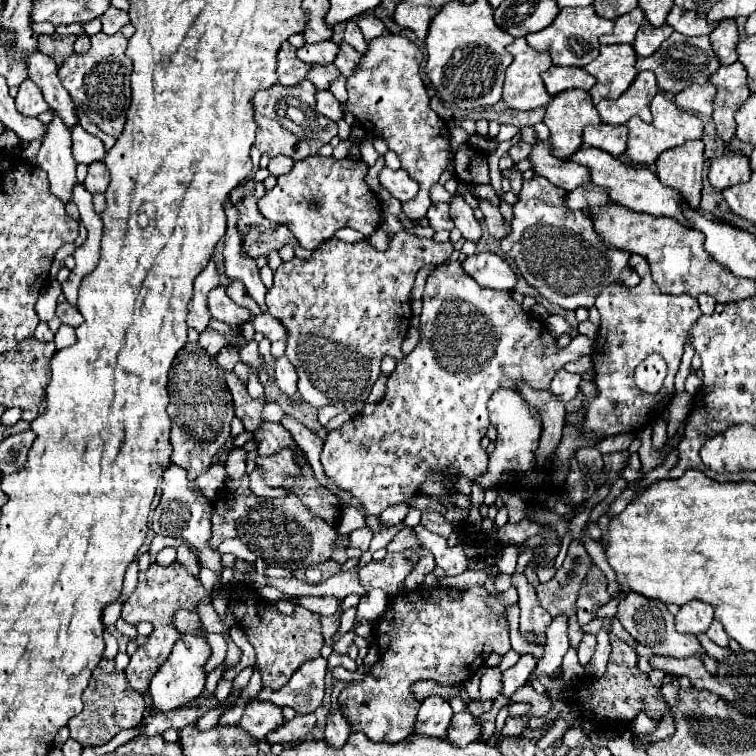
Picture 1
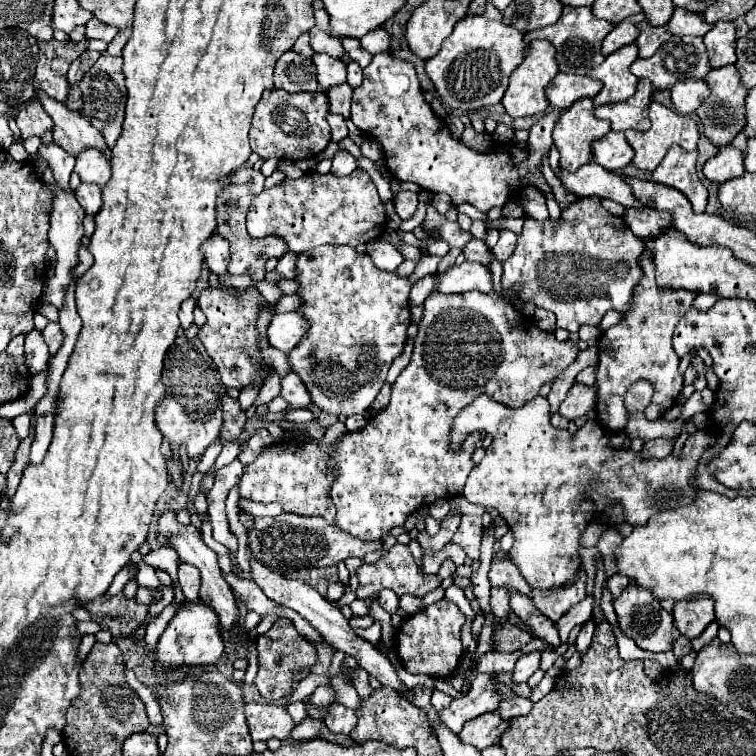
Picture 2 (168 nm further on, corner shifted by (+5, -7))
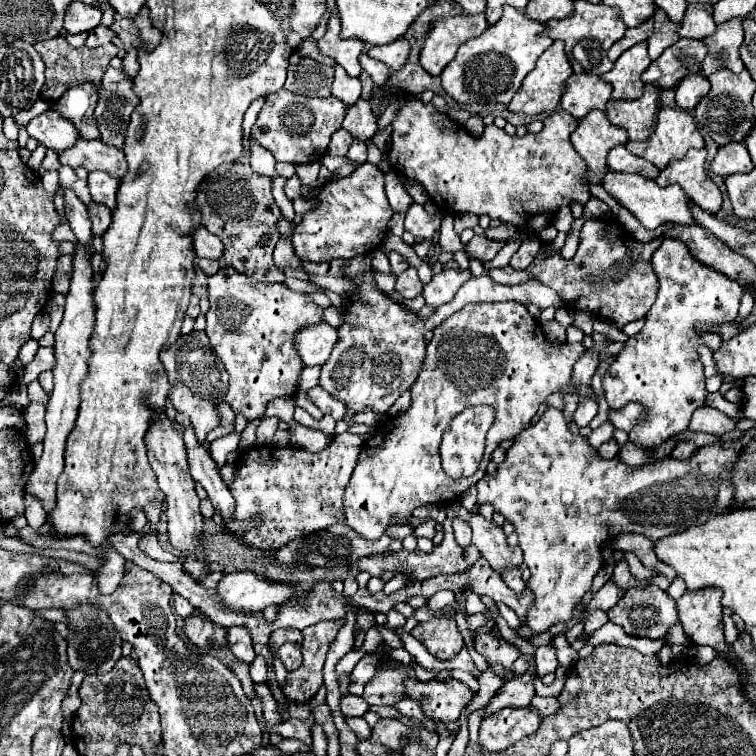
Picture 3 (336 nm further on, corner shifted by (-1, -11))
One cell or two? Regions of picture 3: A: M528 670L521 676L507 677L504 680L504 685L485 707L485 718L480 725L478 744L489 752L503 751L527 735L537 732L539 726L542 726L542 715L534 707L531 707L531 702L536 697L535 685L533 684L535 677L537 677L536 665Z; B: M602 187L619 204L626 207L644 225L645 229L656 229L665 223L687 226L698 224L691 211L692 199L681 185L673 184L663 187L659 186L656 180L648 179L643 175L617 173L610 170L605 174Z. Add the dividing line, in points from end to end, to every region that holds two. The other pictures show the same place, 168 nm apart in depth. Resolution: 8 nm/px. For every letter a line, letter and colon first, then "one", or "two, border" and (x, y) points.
A: two, border (530, 706), (503, 706), (485, 716)
B: one

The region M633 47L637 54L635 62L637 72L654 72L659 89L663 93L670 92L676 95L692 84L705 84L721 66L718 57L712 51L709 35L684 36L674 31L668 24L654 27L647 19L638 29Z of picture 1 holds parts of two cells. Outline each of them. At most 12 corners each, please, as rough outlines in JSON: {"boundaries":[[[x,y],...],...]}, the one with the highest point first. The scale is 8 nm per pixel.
{"boundaries":[[[645,19],[633,42],[637,57],[652,55],[675,32]],[[672,32],[637,57],[659,89],[674,95],[705,84],[720,67],[709,35]]]}

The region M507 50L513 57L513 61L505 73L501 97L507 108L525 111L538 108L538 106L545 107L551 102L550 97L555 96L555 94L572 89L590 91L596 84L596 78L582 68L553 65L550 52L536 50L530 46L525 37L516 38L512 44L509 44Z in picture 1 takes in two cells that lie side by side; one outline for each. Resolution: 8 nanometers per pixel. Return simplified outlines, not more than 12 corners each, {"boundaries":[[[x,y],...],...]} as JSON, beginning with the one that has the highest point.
{"boundaries":[[[525,37],[507,47],[513,61],[501,99],[507,108],[548,105],[542,73],[553,65],[550,52]],[[552,65],[541,77],[550,97],[572,89],[590,91],[586,70]]]}

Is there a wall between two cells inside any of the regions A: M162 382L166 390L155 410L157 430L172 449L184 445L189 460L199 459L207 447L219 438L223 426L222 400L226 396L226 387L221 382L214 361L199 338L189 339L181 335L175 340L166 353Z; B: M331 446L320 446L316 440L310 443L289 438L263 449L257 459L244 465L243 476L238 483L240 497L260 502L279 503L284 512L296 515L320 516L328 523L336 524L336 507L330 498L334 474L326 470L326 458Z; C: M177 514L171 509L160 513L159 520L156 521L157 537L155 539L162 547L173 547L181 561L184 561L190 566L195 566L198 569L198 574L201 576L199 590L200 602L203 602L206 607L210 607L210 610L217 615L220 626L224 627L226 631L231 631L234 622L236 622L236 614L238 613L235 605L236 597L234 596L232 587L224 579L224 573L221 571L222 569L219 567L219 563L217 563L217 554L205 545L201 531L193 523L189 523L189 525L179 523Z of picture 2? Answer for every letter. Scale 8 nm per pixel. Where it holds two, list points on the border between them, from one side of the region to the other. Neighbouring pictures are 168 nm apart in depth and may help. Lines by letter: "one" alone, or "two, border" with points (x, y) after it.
A: one
B: one
C: one

